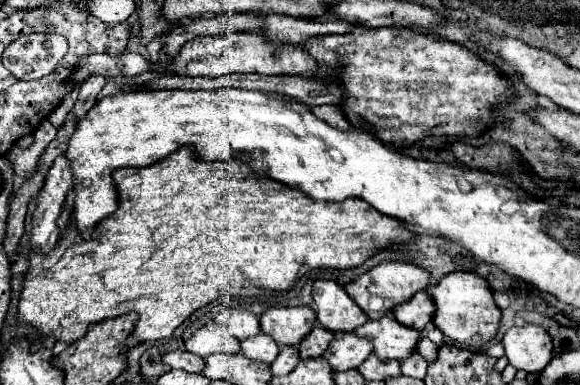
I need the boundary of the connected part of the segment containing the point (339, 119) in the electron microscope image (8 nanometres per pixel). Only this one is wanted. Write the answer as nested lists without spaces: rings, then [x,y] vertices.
[[[311,106],[309,108],[317,118],[321,118],[323,122],[327,122],[327,124],[331,124],[331,126],[335,126],[335,128],[339,128],[339,130],[355,130],[353,126],[351,126],[351,122],[347,120],[347,116],[345,116],[345,112],[343,112],[343,108],[341,106]]]

